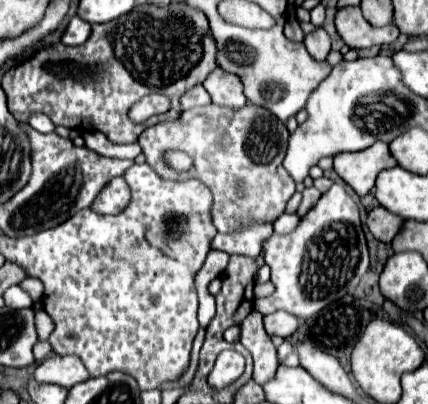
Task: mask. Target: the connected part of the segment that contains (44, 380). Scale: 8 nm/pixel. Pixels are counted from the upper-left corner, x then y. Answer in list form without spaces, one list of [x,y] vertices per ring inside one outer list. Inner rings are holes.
[[[50,354],[42,364],[38,364],[34,378],[40,384],[58,384],[62,388],[72,388],[74,384],[80,384],[90,376],[78,356]]]

